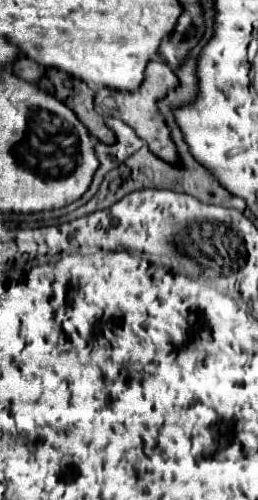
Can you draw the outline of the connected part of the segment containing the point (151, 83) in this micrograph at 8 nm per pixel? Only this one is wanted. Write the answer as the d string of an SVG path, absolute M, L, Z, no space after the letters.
M150 61L148 69L146 69L146 79L142 83L142 87L136 93L122 93L122 91L114 91L114 89L102 89L96 95L96 109L104 115L104 117L116 117L120 121L124 121L126 125L130 125L136 135L148 143L150 151L172 163L172 165L180 165L180 157L176 155L176 145L170 139L170 127L166 127L164 123L164 115L156 109L156 103L168 95L170 89L174 89L178 83L178 77L172 73L172 69L162 63L162 61Z

